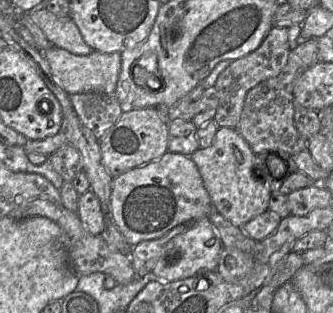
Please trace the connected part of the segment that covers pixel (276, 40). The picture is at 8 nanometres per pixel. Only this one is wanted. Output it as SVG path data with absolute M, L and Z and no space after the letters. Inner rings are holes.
M273 27L256 50L230 63L218 76L214 85L218 93L219 104L213 120L218 127L236 127L247 93L259 83L279 75L287 64L290 51L288 28Z

